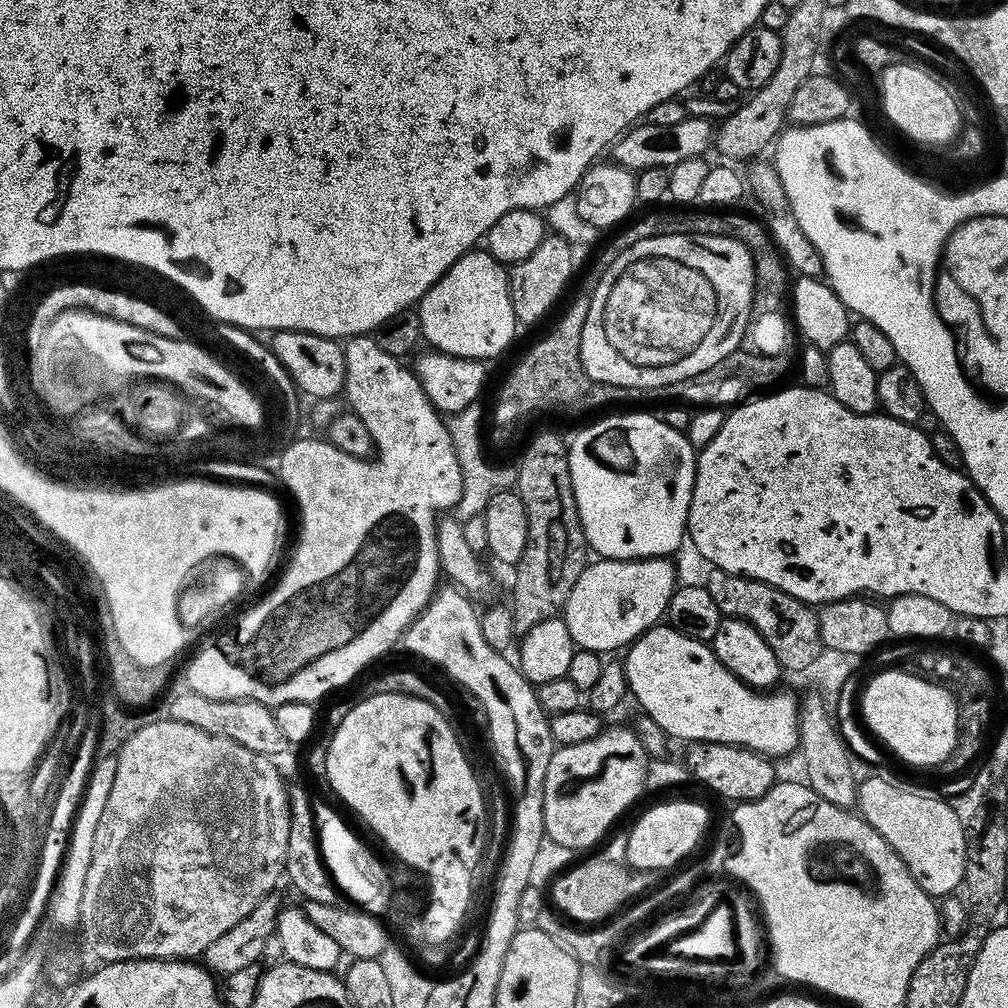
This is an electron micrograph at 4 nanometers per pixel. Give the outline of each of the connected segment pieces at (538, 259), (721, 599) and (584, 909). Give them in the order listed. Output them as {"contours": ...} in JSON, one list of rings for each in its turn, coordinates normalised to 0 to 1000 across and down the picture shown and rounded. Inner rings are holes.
{"contours":[[[[544,232],[538,240],[534,240],[526,256],[518,256],[518,260],[507,263],[504,270],[506,300],[517,322],[534,320],[555,300],[556,293],[567,278],[567,250],[569,244],[561,234]]],[[[706,563],[703,568],[700,581],[704,585],[704,593],[708,593],[712,600],[715,612],[744,617],[744,621],[760,633],[760,641],[768,645],[768,653],[772,653],[779,668],[798,668],[815,644],[811,604],[755,575],[724,569],[715,563]]],[[[622,828],[609,829],[598,839],[592,840],[590,844],[583,847],[588,847],[588,849],[581,850],[575,858],[572,856],[551,870],[550,876],[547,878],[547,881],[549,880],[548,889],[552,892],[553,899],[565,912],[576,913],[579,916],[576,918],[587,919],[592,915],[602,914],[608,907],[614,906],[624,895],[638,890],[652,876],[650,864],[628,861],[623,856]]]]}

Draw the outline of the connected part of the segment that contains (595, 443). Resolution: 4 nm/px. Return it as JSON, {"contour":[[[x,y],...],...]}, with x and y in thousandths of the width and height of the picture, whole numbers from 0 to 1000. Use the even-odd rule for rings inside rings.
{"contour":[[[623,409],[620,413],[599,413],[596,417],[588,419],[584,425],[579,425],[571,434],[566,434],[563,442],[563,465],[565,466],[565,478],[567,479],[567,485],[569,486],[569,498],[573,502],[573,514],[577,518],[577,526],[581,530],[583,535],[583,543],[592,553],[601,556],[645,556],[648,554],[663,554],[668,550],[667,547],[674,542],[675,539],[680,539],[681,536],[681,525],[683,522],[683,507],[685,506],[685,494],[687,493],[687,487],[688,486],[688,478],[690,477],[690,453],[691,449],[688,447],[687,439],[683,437],[682,432],[673,427],[669,427],[665,423],[661,423],[661,419],[655,417],[654,412],[648,411],[647,413],[643,409]]]}

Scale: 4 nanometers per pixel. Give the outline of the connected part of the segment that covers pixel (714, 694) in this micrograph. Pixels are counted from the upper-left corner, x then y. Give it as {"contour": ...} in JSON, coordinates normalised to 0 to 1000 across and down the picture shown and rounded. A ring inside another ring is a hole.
{"contour":[[[666,621],[644,623],[627,636],[623,652],[617,655],[623,674],[623,686],[639,701],[638,706],[662,727],[678,736],[731,738],[763,752],[782,750],[791,745],[794,736],[794,700],[791,691],[775,685],[747,685],[729,671],[706,647],[699,636],[678,631]]]}

